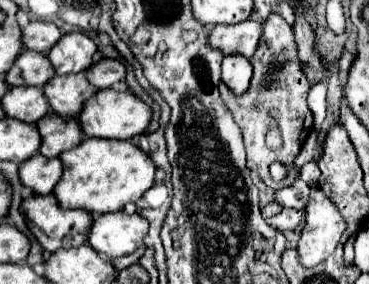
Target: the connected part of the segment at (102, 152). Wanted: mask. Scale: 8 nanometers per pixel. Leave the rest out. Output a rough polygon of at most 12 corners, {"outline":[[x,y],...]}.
{"outline":[[86,136],[62,152],[62,208],[118,212],[152,186],[152,158]]}

